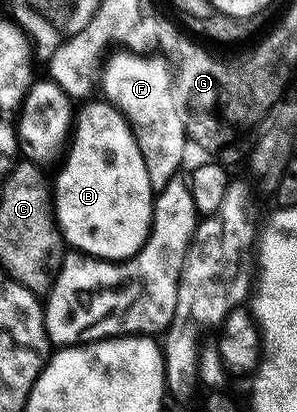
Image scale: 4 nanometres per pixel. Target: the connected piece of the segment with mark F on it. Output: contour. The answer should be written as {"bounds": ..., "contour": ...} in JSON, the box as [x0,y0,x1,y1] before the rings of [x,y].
{"bounds":[101,50,187,192],"contour":[[[125,50],[118,52],[108,57],[101,72],[104,97],[125,117],[145,160],[151,189],[158,192],[178,175],[187,146],[184,124],[173,103],[173,74],[168,61],[162,57],[149,58]]]}

